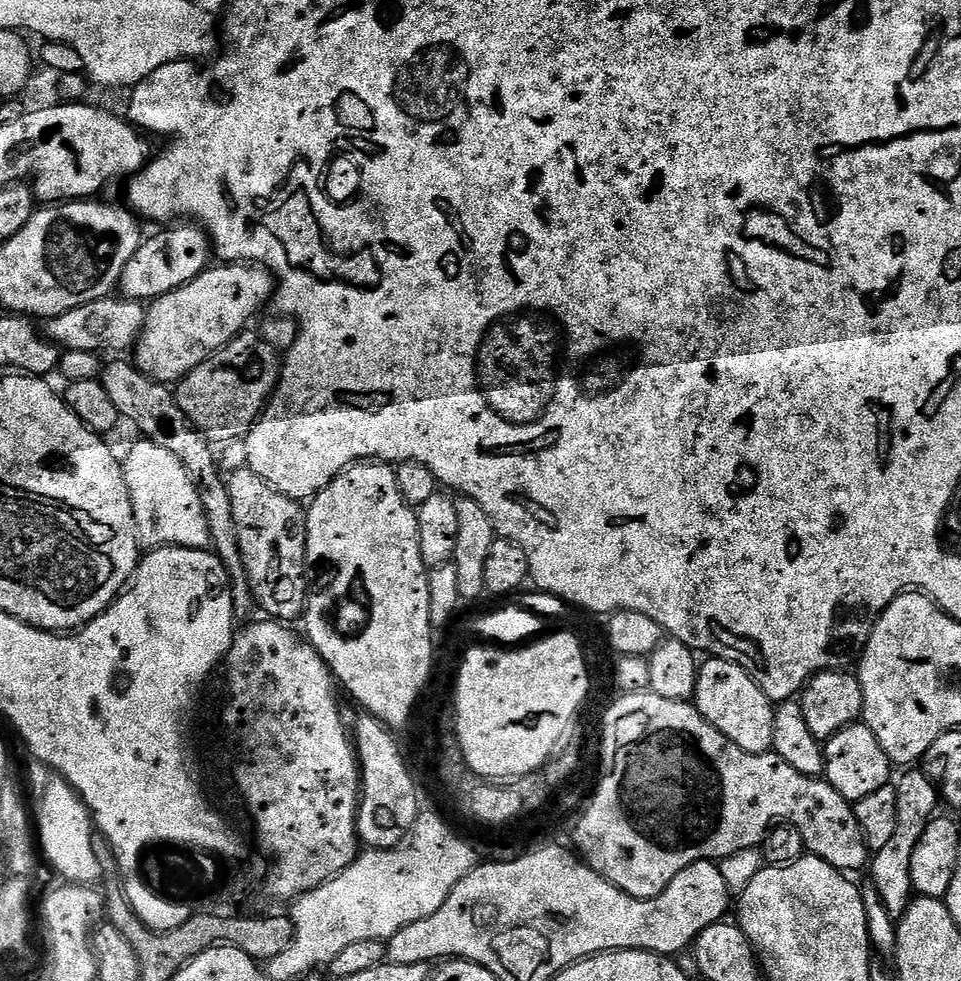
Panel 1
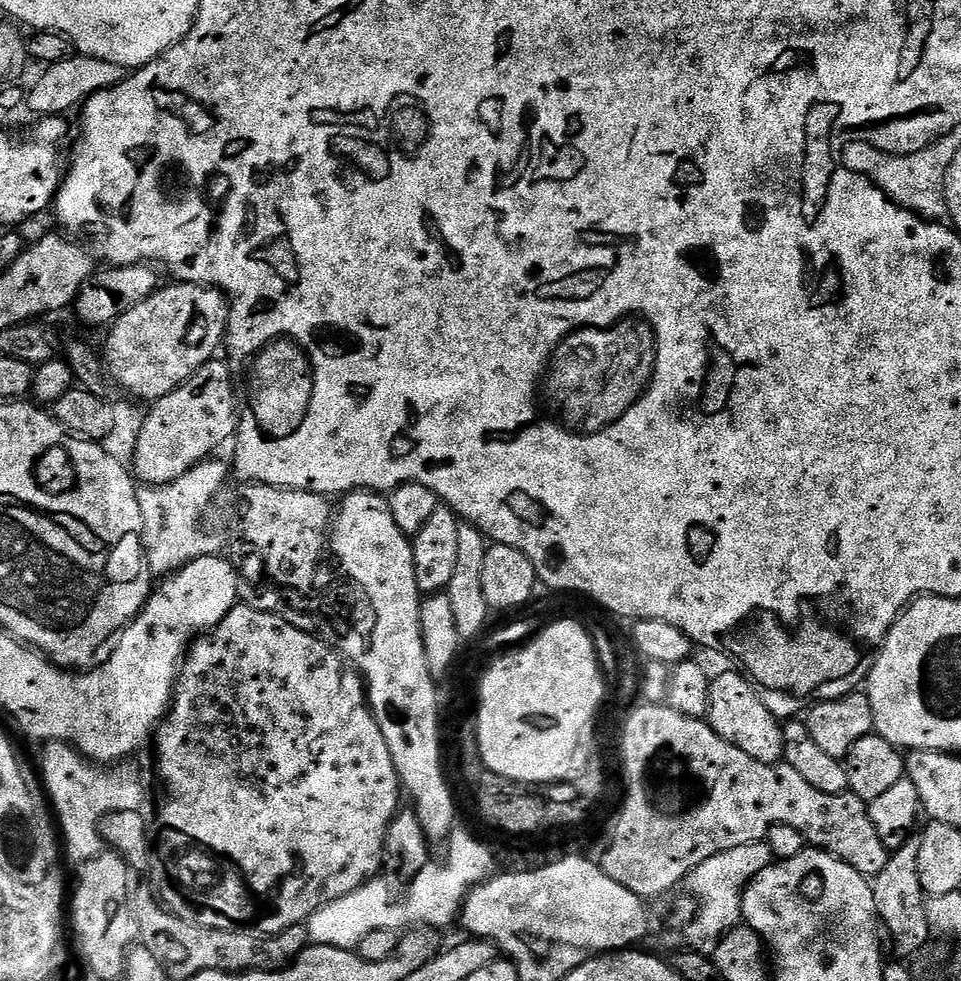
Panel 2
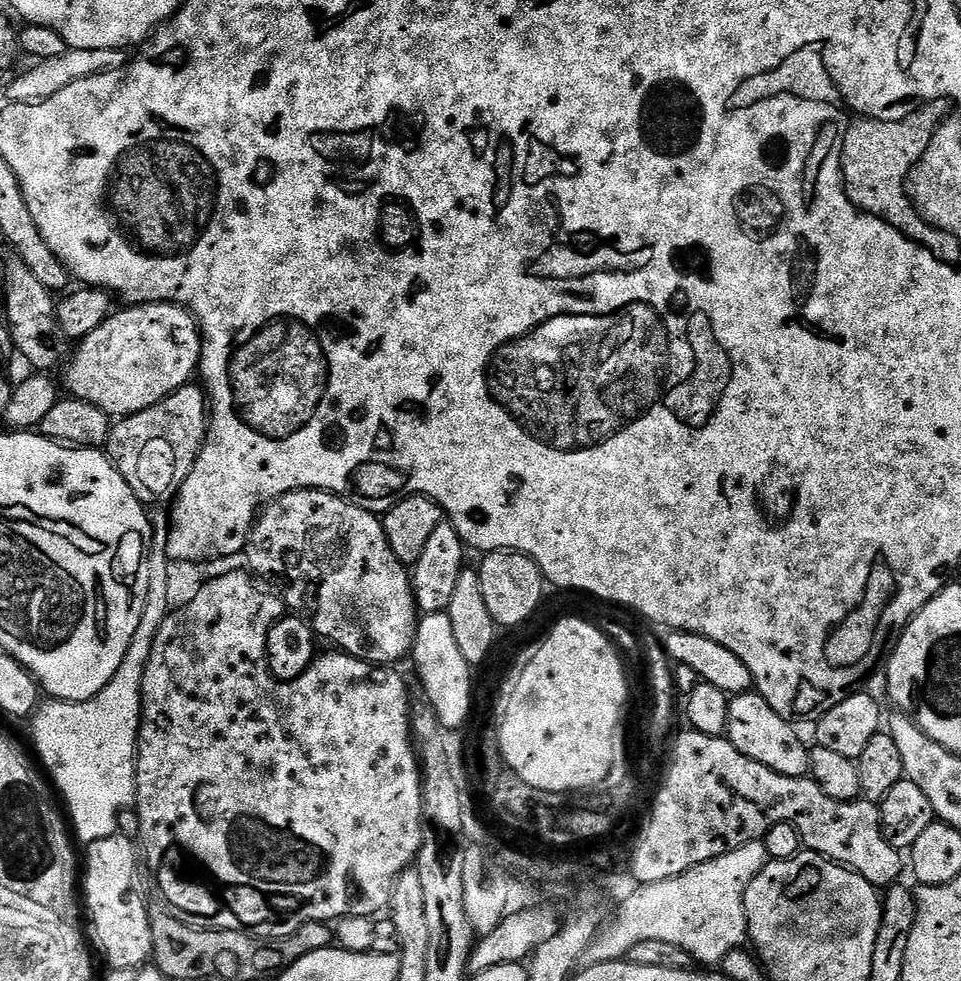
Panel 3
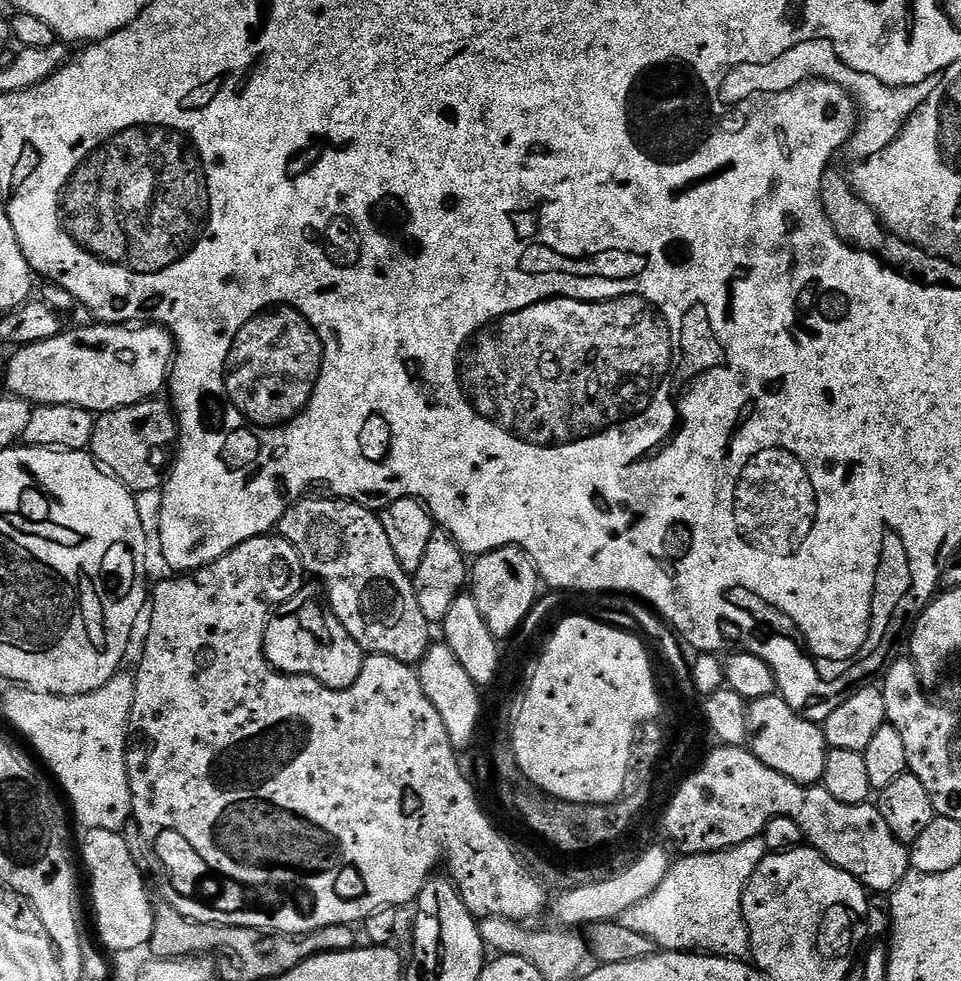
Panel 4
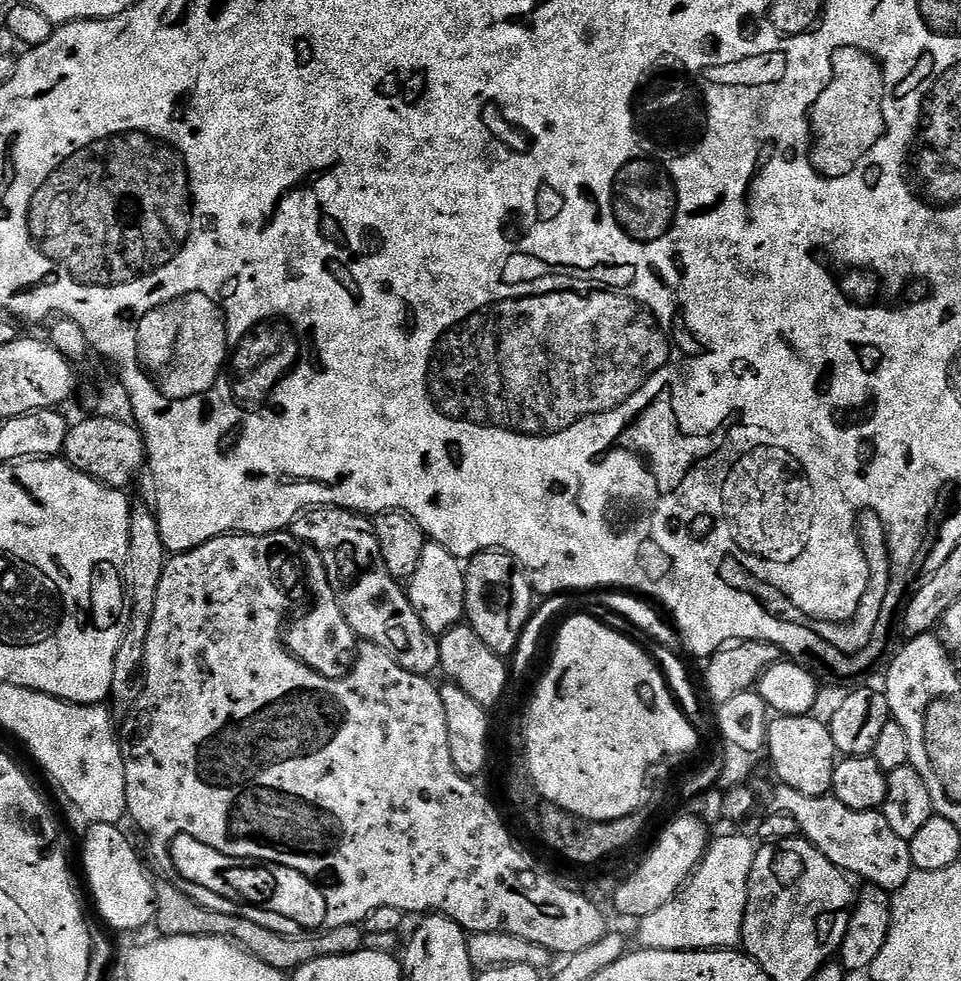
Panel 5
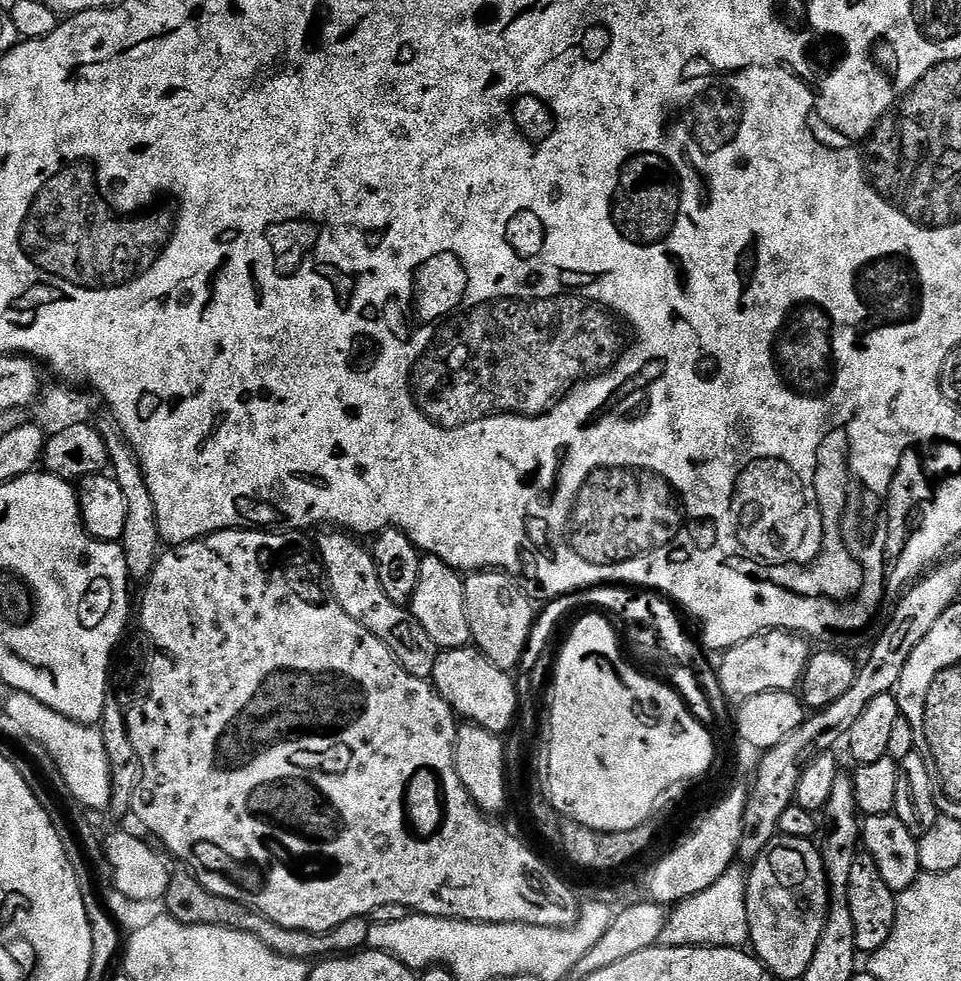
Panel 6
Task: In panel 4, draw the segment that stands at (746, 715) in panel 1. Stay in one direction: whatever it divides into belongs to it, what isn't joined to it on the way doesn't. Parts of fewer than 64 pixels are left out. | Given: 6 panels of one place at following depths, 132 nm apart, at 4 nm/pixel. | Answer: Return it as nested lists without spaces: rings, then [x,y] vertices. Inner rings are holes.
[[[779,694],[758,698],[748,705],[750,751],[770,770],[778,770],[799,784],[819,785],[824,779],[829,746],[824,729],[817,721],[802,718]]]

